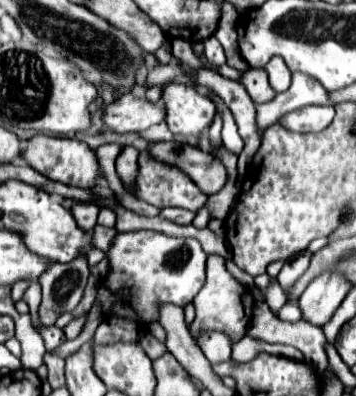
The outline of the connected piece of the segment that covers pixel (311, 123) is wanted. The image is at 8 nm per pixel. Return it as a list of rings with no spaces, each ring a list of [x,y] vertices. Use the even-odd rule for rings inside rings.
[[[310,105],[300,111],[290,111],[280,117],[280,125],[298,133],[318,133],[326,129],[334,119],[334,107],[324,105]]]

